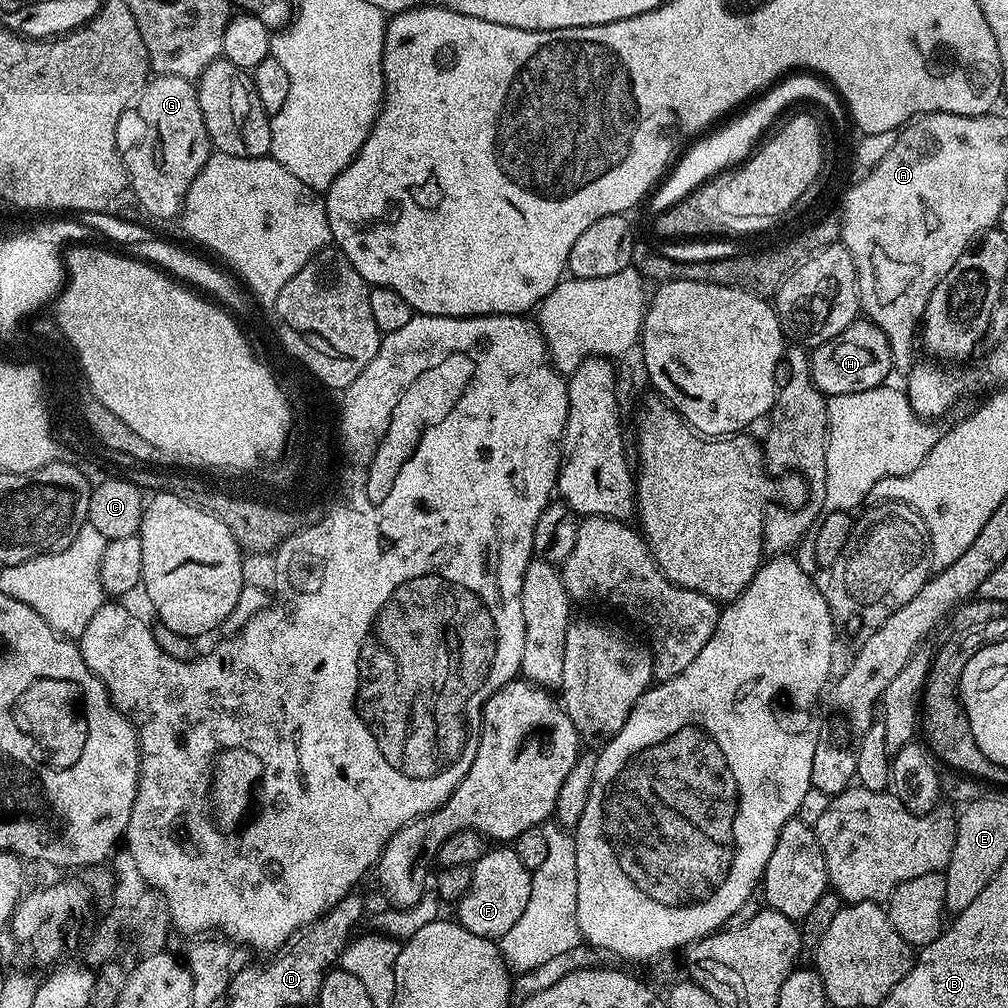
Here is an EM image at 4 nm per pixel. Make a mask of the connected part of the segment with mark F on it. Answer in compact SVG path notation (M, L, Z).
M496 846L485 851L483 858L472 868L470 890L455 905L455 919L470 934L478 934L478 938L499 941L501 936L522 918L522 910L526 910L526 902L530 898L530 882L532 874L522 861L518 859L515 847Z

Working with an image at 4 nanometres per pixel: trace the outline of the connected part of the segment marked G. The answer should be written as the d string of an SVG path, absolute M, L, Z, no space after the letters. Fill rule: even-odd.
M153 75L140 89L139 104L145 138L126 152L126 180L130 192L132 188L137 202L150 215L160 220L173 219L179 217L184 196L214 151L198 106L196 85L181 76Z

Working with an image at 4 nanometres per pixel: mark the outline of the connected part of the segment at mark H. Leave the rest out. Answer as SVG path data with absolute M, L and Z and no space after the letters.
M858 318L842 334L830 338L811 351L809 357L814 384L825 397L838 394L858 394L862 390L879 388L894 369L892 347L880 327L867 318Z

